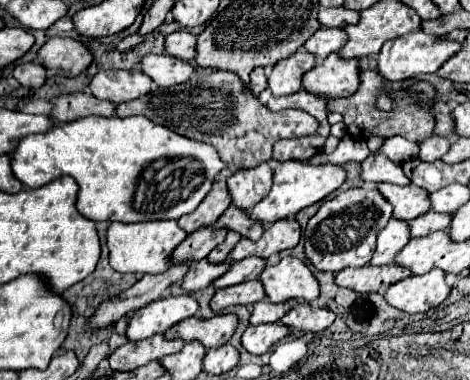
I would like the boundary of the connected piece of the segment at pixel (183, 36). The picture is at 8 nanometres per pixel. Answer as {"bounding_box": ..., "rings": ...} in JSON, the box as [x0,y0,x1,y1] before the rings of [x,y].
{"bounding_box":[164,31,196,61],"rings":[[[176,31],[164,37],[164,49],[168,55],[174,55],[176,59],[190,61],[196,55],[196,37],[188,31]]]}

